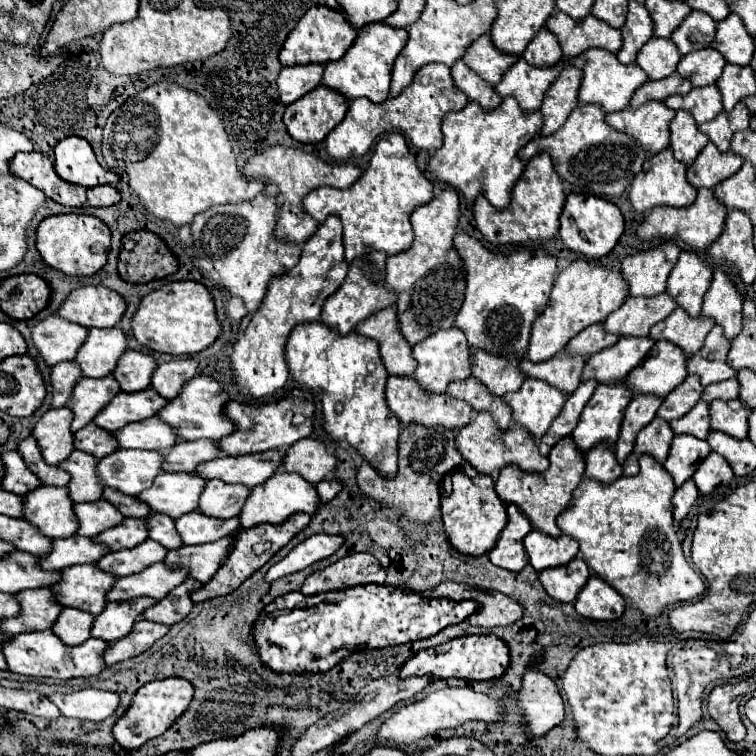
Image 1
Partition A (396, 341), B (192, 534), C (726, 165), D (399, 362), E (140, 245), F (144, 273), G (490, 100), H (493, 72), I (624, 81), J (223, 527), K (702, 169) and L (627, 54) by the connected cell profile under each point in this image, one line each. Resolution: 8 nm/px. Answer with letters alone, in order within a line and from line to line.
A D
B J
C K
E F
G
H
I
L

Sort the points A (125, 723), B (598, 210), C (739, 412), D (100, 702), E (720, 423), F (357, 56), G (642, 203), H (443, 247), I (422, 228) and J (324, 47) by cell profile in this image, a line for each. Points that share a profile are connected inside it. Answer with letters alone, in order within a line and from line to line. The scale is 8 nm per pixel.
A
B
C E
D
F
G
H I
J

